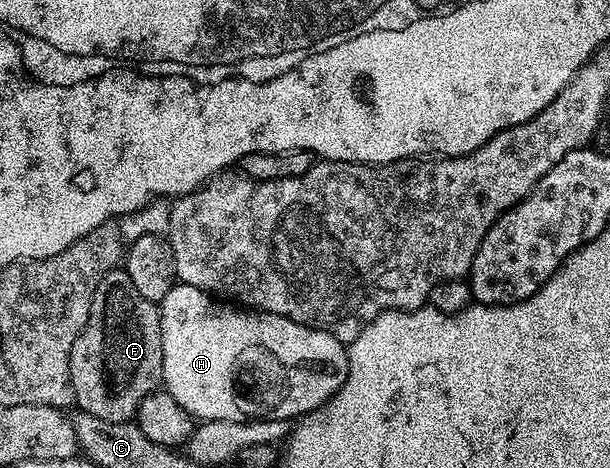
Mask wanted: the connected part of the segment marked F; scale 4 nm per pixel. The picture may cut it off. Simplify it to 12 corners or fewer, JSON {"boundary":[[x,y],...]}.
{"boundary":[[110,271],[70,354],[77,410],[128,423],[162,383],[162,312]]}

